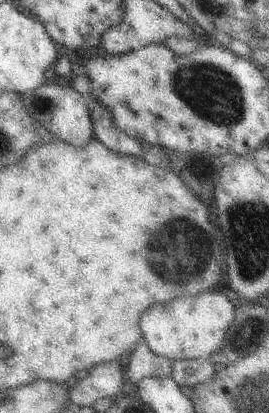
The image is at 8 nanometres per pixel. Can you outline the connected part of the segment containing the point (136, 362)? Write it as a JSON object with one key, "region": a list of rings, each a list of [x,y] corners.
{"region":[[[141,338],[130,355],[130,361],[127,365],[127,374],[130,378],[128,380],[136,385],[146,376],[154,376],[154,378],[160,378],[160,376],[170,377],[172,362],[173,360],[170,360],[170,358],[154,354],[148,348],[146,341]]]}

